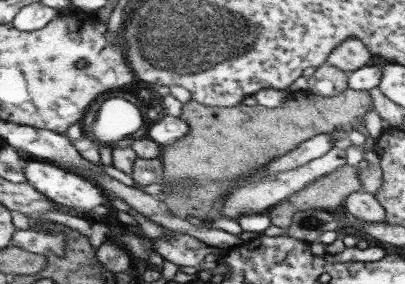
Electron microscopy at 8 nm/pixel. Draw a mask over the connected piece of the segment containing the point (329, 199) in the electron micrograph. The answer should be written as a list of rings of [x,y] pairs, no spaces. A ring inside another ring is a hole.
[[[345,164],[273,205],[266,215],[271,217],[272,226],[286,228],[291,222],[292,213],[306,209],[332,211],[351,192],[360,189],[357,167]]]

